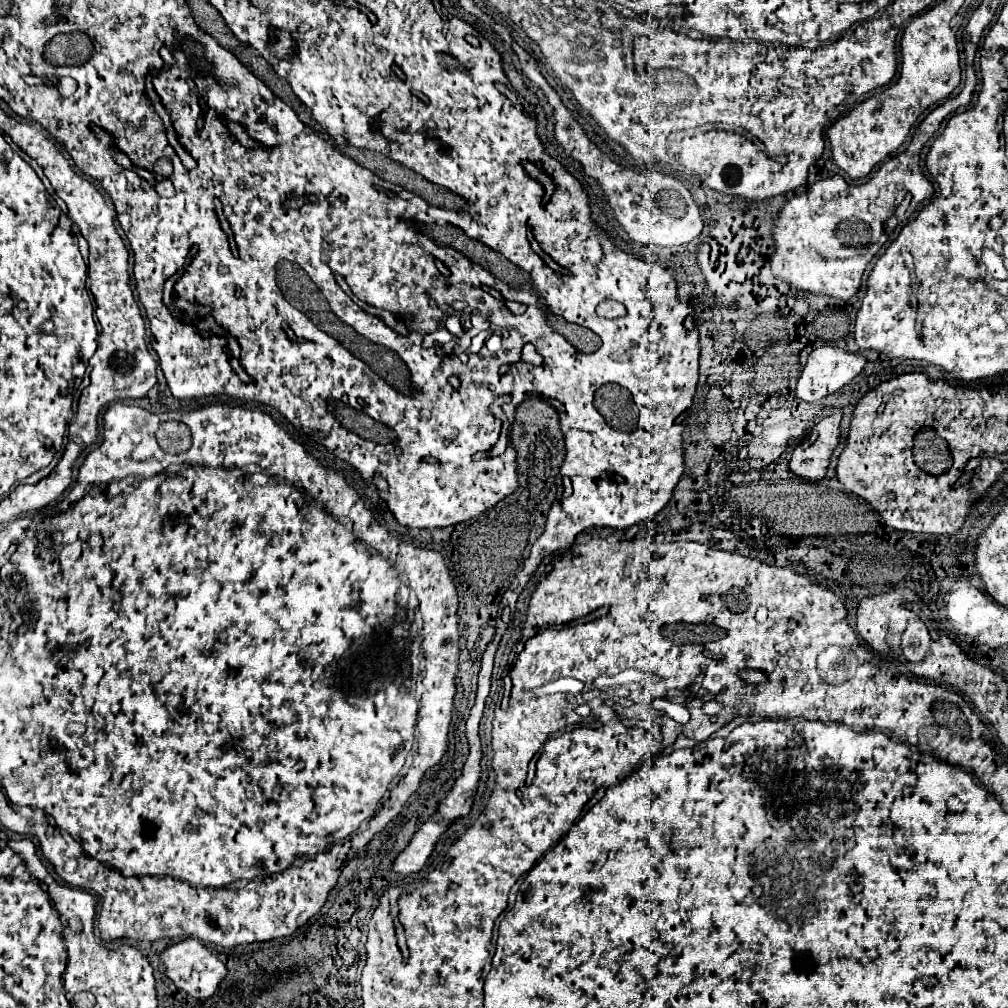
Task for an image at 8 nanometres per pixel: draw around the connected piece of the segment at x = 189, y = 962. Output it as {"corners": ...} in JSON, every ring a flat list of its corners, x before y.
{"corners":[[190,937,184,941,178,941,174,945,168,945,162,951,160,959,162,959,162,963,166,967,166,975,172,979,172,983,196,999,208,999,218,989,218,983,226,975,224,963,214,953,210,953,210,949,204,943,200,943,198,939,190,939]]}

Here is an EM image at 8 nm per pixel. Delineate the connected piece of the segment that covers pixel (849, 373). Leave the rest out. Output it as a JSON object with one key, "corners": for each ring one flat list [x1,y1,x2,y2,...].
{"corners":[[832,345,814,349,796,383,796,397,802,401,820,401,850,383,864,365,866,359,862,355,854,355]]}

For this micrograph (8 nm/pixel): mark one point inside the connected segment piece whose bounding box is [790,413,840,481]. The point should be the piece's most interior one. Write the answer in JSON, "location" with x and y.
{"location":[810,463]}

